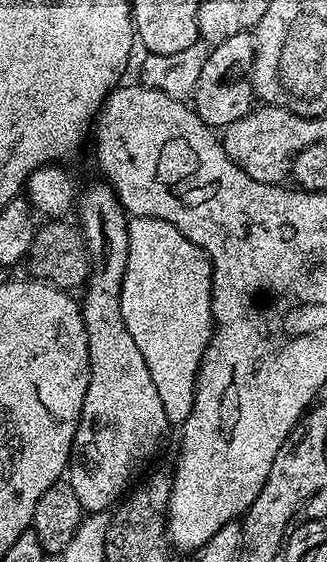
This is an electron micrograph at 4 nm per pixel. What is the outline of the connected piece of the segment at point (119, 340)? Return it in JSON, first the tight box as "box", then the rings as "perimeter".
{"box":[67,184,170,514],"perimeter":[[[100,184],[89,185],[82,193],[80,190],[75,201],[76,212],[81,212],[81,236],[85,239],[85,248],[89,250],[91,258],[89,277],[83,286],[85,298],[79,301],[89,348],[89,382],[81,418],[73,436],[73,450],[69,452],[67,483],[75,491],[75,499],[79,499],[86,514],[112,510],[122,500],[123,494],[130,488],[129,476],[156,451],[165,429],[170,428],[159,391],[155,387],[155,379],[151,379],[151,371],[147,371],[147,363],[143,363],[143,355],[139,347],[135,347],[135,339],[131,339],[131,331],[127,331],[121,314],[121,284],[129,254],[127,214],[111,186]]]}

